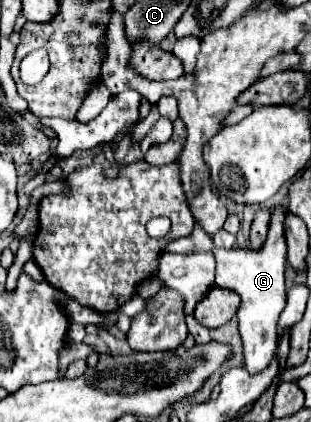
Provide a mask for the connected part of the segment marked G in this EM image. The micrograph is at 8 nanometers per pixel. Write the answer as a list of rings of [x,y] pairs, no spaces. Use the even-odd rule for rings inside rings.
[[[274,208],[272,222],[268,230],[268,240],[258,250],[242,248],[212,248],[216,256],[216,286],[228,288],[240,296],[238,326],[244,342],[244,366],[250,374],[258,374],[270,364],[276,352],[276,324],[278,316],[286,306],[286,286],[284,286],[284,264],[286,264],[286,240],[284,240],[284,208]]]

